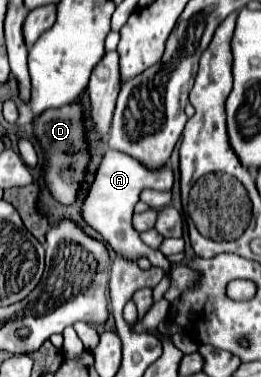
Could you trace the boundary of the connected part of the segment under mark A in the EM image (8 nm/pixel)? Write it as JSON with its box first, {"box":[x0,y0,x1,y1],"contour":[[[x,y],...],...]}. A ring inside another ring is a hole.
{"box":[80,150,174,272],"contour":[[[106,150],[100,166],[96,168],[94,180],[86,190],[86,196],[80,198],[80,218],[84,220],[84,226],[96,230],[102,236],[106,246],[110,250],[114,250],[116,256],[130,258],[134,262],[144,256],[152,262],[152,266],[160,266],[168,272],[170,262],[164,258],[164,254],[148,248],[136,234],[136,230],[132,228],[132,210],[144,188],[166,192],[172,188],[172,184],[174,184],[174,176],[168,166],[164,166],[160,170],[148,170],[146,166],[142,166],[140,162],[136,162],[134,158],[130,158],[122,152]]]}

